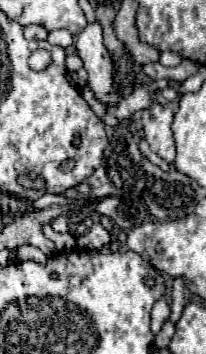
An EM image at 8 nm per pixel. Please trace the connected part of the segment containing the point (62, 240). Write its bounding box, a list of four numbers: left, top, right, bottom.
[42,224,77,252]

